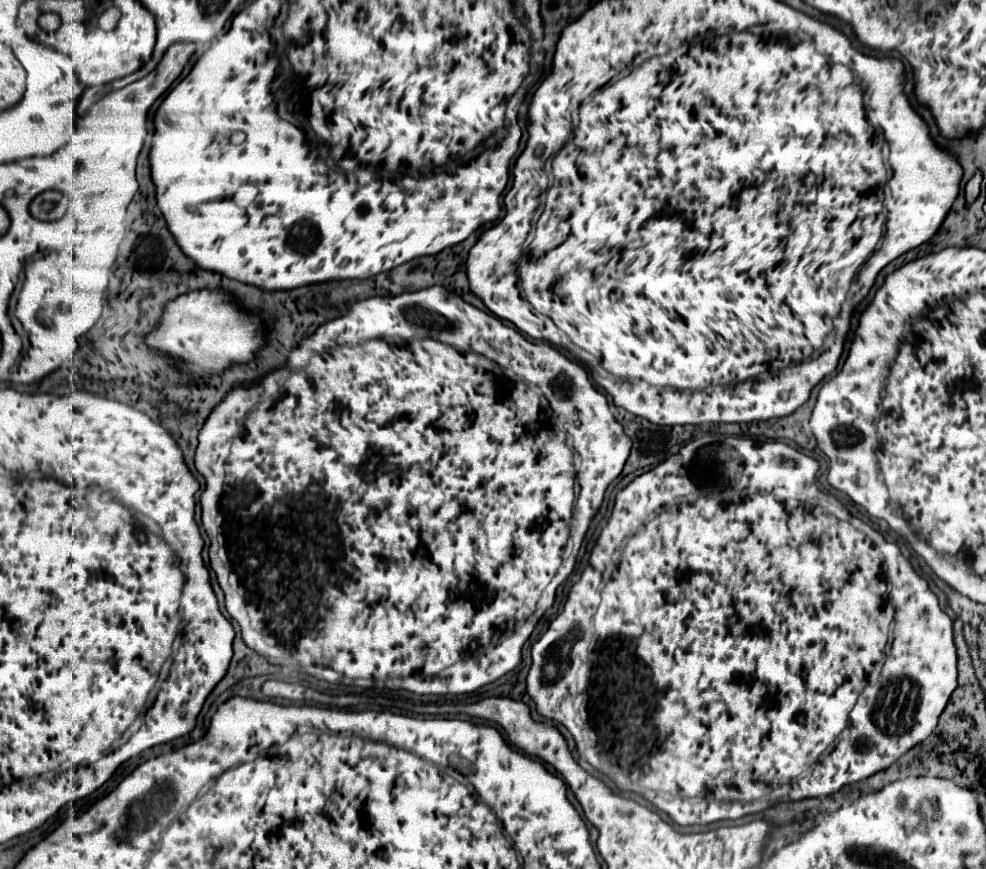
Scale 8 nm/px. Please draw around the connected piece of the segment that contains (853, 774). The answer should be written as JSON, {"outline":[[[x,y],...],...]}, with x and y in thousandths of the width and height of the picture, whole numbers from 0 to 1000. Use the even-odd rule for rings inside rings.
{"outline":[[[718,499],[710,506],[696,511],[694,516],[690,516],[688,522],[667,534],[663,541],[647,548],[633,564],[627,566],[623,589],[613,605],[604,631],[600,633],[598,654],[604,656],[600,656],[598,670],[590,665],[584,672],[584,677],[594,677],[596,688],[604,684],[604,688],[598,688],[600,693],[596,693],[596,697],[600,697],[600,709],[594,707],[594,711],[590,711],[594,716],[588,716],[588,707],[582,704],[578,713],[584,711],[584,716],[578,716],[582,720],[576,727],[572,725],[574,713],[568,709],[558,716],[554,730],[540,743],[540,769],[533,783],[533,792],[544,808],[546,822],[572,833],[580,842],[588,870],[602,884],[613,888],[623,902],[627,898],[625,904],[629,909],[659,916],[659,923],[665,930],[673,932],[690,951],[746,944],[757,937],[767,937],[779,925],[787,923],[789,916],[791,921],[813,921],[822,916],[846,914],[858,902],[872,900],[901,884],[917,865],[937,854],[947,842],[951,824],[955,822],[959,808],[963,806],[963,799],[972,789],[966,713],[953,702],[951,688],[941,679],[939,667],[925,656],[923,647],[913,633],[907,644],[911,670],[915,670],[915,677],[911,677],[909,695],[901,695],[903,667],[895,654],[897,638],[892,633],[892,624],[898,619],[881,603],[864,594],[846,571],[832,566],[828,559],[828,543],[830,532],[826,527],[795,509],[775,509],[767,513],[763,506],[757,504],[734,504],[730,499]],[[757,562],[773,564],[773,568],[753,571],[751,566]],[[903,716],[907,716],[907,725],[901,750]],[[590,796],[594,796],[596,806],[600,806],[592,808],[594,822],[588,822],[582,812],[582,803]]]}

